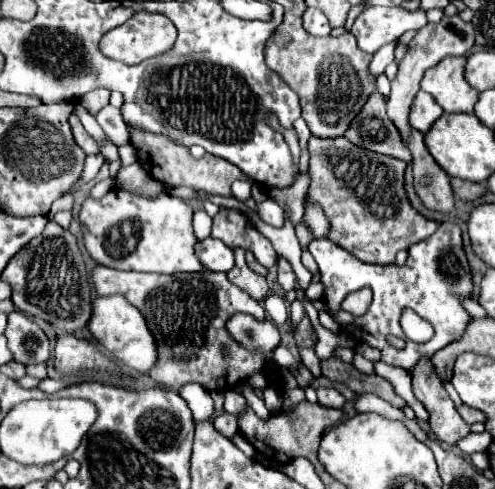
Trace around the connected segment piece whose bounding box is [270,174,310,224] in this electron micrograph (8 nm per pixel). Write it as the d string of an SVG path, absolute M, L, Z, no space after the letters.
M300 174L298 180L296 180L296 184L294 184L292 188L288 188L288 190L284 190L284 192L280 192L280 190L272 190L272 192L270 192L272 198L274 198L280 206L284 206L284 204L290 206L290 210L292 210L292 222L294 222L294 224L298 224L300 218L304 216L302 200L304 200L304 192L308 190L308 184L310 184L310 176L308 176L308 174Z

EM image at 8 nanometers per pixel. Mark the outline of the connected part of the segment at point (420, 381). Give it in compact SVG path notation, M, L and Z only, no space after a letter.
M420 358L420 362L410 370L414 396L424 402L430 412L430 428L438 436L438 440L446 444L458 444L458 440L470 434L470 426L460 418L444 390L442 380L434 372L434 364L430 358Z

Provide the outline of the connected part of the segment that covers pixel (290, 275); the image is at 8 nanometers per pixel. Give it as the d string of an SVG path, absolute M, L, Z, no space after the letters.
M283 258L278 260L277 282L284 290L293 290L296 285L296 276L289 262Z

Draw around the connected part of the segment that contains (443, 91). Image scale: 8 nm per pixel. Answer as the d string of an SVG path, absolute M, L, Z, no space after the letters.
M448 56L432 66L422 78L422 90L432 94L444 112L472 112L478 100L474 90L464 80L464 56Z

